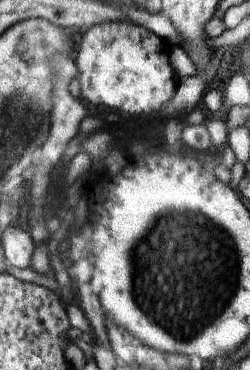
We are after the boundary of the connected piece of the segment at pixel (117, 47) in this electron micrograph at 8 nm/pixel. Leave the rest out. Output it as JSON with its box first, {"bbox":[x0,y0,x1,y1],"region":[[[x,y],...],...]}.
{"bbox":[73,19,177,116],"region":[[[118,19],[101,21],[92,25],[82,34],[80,42],[77,42],[76,53],[73,56],[73,64],[77,69],[74,78],[80,83],[82,98],[96,106],[108,106],[122,112],[132,112],[132,116],[143,116],[162,109],[172,100],[177,88],[175,70],[171,68],[171,60],[168,57],[169,47],[165,41],[150,30],[141,25],[136,25]]]}

